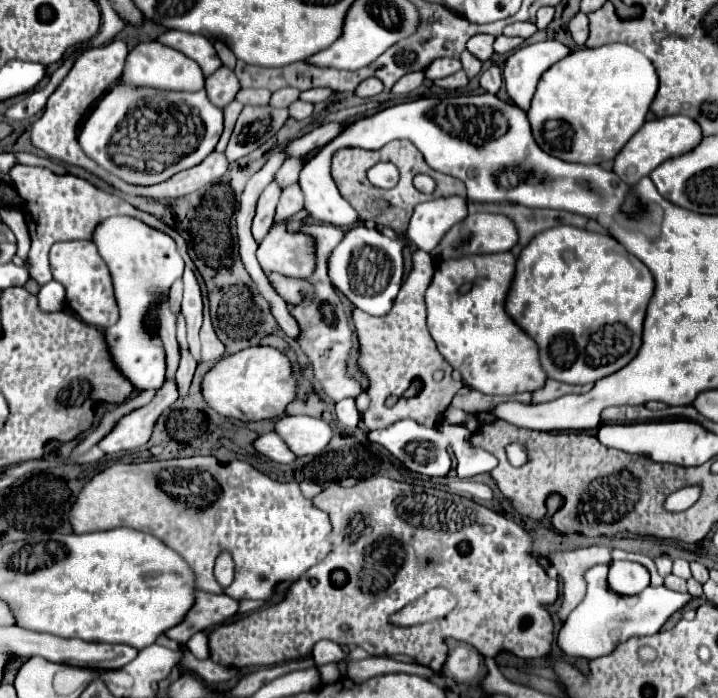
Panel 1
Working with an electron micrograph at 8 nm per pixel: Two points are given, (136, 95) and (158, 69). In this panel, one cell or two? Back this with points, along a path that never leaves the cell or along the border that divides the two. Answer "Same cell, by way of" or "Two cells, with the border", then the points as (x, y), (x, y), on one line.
Two cells, with the border (118, 82), (120, 84), (127, 85), (154, 87), (155, 89), (160, 90), (197, 92), (198, 90), (205, 89)

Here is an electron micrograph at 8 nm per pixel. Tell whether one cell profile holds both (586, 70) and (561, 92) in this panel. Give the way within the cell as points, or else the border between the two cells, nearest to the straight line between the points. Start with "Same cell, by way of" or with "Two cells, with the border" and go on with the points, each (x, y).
Same cell, by way of (576, 84)

